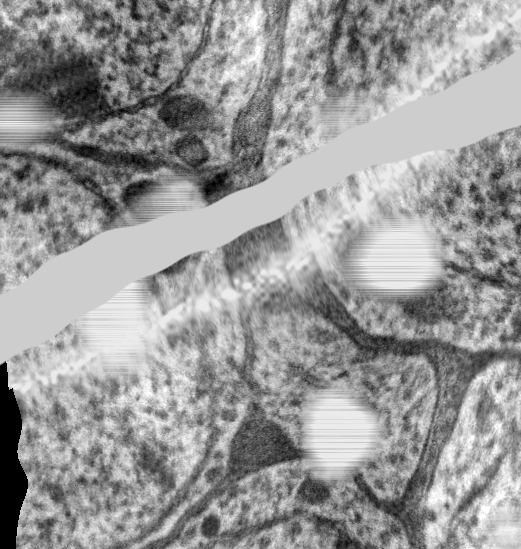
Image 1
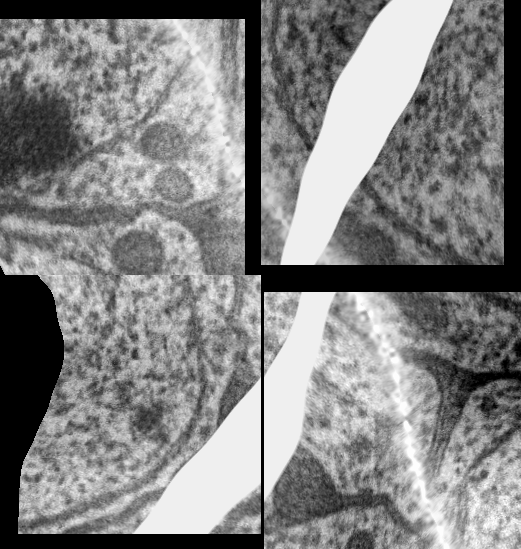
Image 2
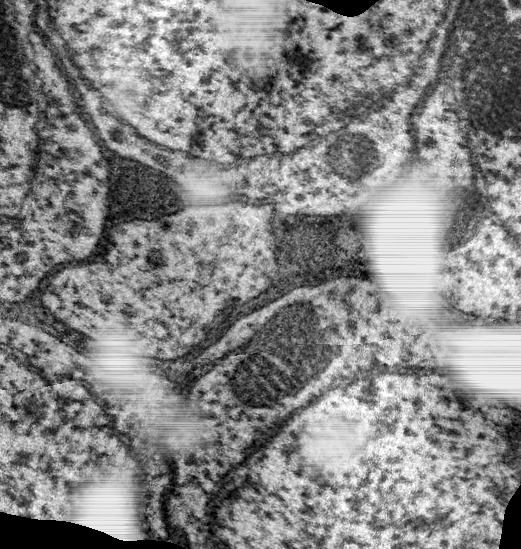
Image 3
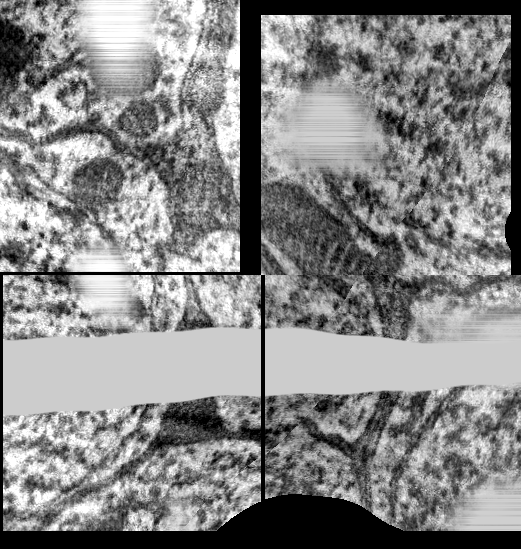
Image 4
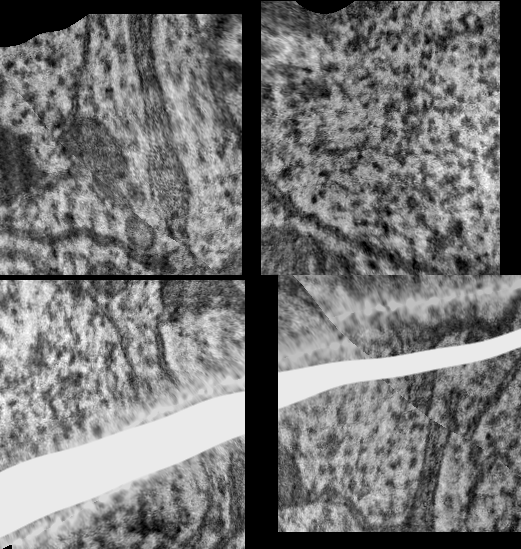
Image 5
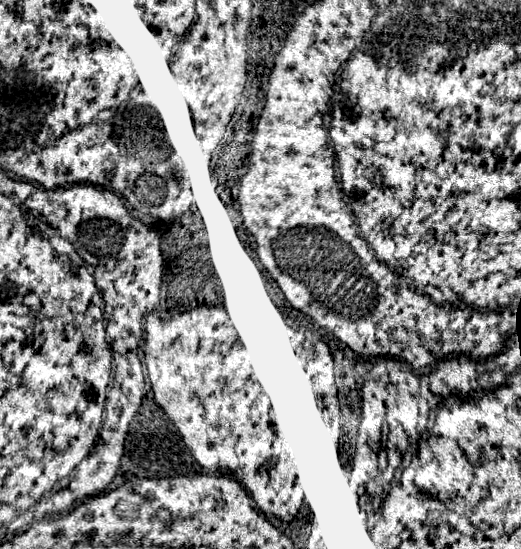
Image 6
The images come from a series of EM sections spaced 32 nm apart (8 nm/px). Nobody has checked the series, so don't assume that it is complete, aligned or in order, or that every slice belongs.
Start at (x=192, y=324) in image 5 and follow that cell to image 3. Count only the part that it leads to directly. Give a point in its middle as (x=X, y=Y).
(x=152, y=301)

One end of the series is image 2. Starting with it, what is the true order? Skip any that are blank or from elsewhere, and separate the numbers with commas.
2, 1, 5, 3, 6, 4

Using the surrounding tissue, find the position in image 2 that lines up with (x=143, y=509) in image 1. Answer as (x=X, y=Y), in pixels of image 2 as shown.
(x=138, y=463)

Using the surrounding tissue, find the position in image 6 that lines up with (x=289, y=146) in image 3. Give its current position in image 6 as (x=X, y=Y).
(x=93, y=294)

